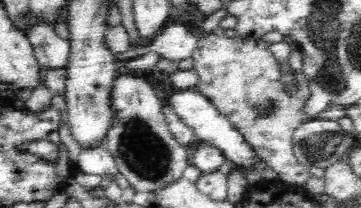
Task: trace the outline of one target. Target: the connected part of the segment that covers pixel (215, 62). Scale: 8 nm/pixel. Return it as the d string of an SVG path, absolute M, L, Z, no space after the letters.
M202 27L193 28L197 45L192 53L192 68L188 71L196 73L197 91L205 94L212 104L238 129L245 142L254 148L260 158L276 171L280 181L302 189L310 180L310 168L299 162L295 155L294 134L304 123L312 120L312 115L306 111L306 104L310 98L308 83L296 71L286 68L286 61L280 62L279 58L269 49L269 43L261 38L242 38L236 35L228 38L225 34L218 35L204 31Z

